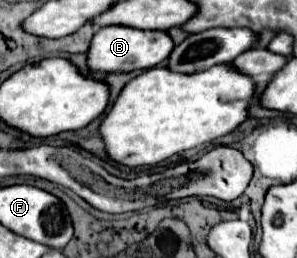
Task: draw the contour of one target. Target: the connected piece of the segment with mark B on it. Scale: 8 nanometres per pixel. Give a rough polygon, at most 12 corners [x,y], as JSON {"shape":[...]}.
{"shape":[[102,27],[90,73],[160,65],[174,49],[166,31]]}

